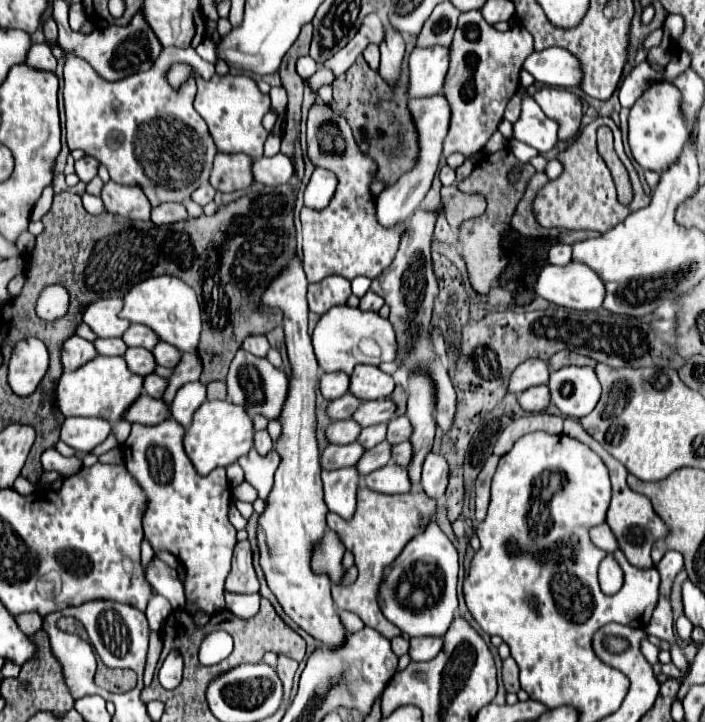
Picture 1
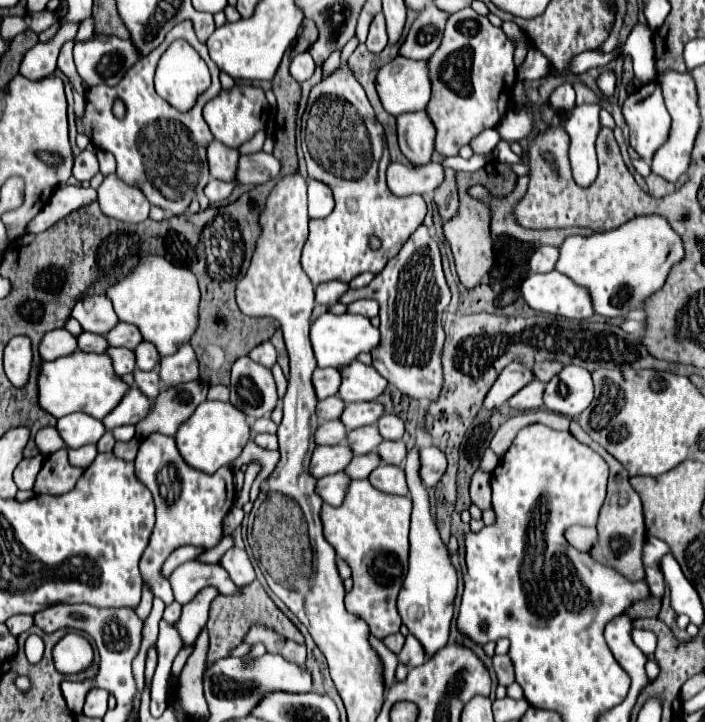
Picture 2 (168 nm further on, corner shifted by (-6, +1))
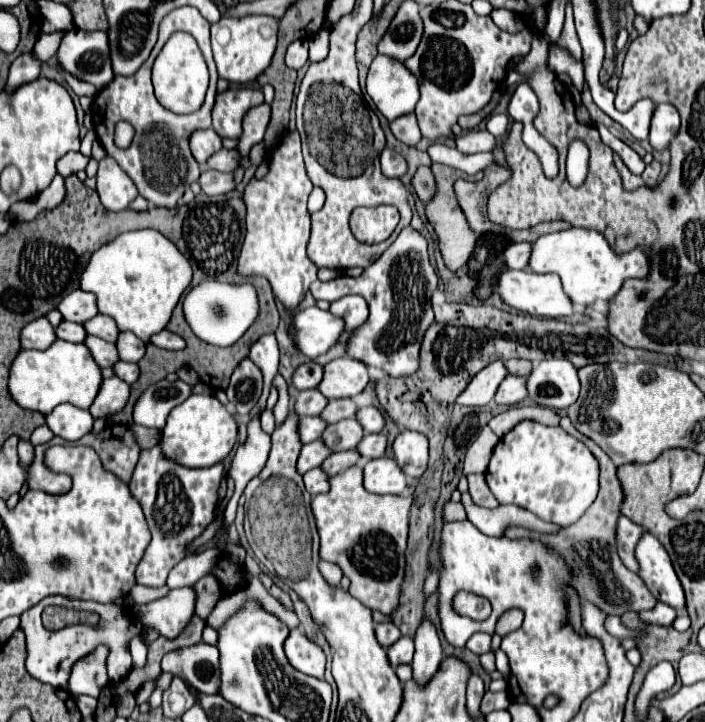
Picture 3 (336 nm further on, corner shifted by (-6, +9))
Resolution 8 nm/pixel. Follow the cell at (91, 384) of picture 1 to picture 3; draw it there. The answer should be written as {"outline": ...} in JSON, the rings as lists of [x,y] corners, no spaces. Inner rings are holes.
{"outline":[[[56,339],[44,351],[20,349],[8,369],[8,393],[22,407],[48,415],[60,403],[72,403],[80,409],[88,409],[100,389],[100,367],[88,357],[88,349],[82,343],[68,343]]]}

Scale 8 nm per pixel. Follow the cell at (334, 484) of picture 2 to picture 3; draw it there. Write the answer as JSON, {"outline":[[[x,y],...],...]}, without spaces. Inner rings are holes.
{"outline":[[[310,469],[308,473],[304,473],[304,487],[310,495],[318,495],[318,493],[326,493],[328,491],[328,477],[322,469]]]}

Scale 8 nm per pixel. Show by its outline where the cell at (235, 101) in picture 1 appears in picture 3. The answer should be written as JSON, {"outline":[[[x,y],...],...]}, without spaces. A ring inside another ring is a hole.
{"outline":[[[228,89],[220,95],[216,95],[216,105],[212,109],[212,121],[214,131],[220,137],[232,137],[238,139],[242,133],[242,117],[246,109],[256,107],[264,101],[264,95],[260,89]]]}

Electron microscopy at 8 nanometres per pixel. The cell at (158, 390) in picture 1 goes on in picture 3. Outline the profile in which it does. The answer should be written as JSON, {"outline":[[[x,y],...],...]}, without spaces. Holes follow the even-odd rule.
{"outline":[[[118,361],[114,363],[114,375],[122,381],[128,381],[128,383],[134,383],[138,379],[138,365],[136,363],[126,363],[126,361]]]}

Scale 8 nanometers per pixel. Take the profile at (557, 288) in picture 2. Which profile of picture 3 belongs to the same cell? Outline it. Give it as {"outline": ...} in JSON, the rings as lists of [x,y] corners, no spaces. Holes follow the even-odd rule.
{"outline":[[[502,271],[498,277],[498,283],[494,287],[494,291],[500,295],[500,299],[514,307],[520,313],[532,315],[532,317],[544,317],[544,319],[558,319],[558,317],[566,317],[572,315],[572,303],[568,301],[568,297],[564,297],[562,285],[560,285],[560,277],[546,273],[546,275],[538,275],[538,273],[528,273],[528,271]]]}

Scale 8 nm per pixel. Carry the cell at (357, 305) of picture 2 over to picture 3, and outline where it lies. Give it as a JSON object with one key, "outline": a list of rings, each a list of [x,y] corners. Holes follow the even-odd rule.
{"outline":[[[348,295],[330,303],[330,313],[344,321],[344,331],[352,331],[362,325],[368,317],[368,305],[362,297]]]}

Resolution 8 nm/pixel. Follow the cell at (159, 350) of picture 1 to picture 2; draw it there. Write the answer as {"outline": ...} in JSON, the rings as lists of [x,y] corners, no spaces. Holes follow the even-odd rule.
{"outline":[[[142,341],[134,349],[134,353],[136,353],[136,365],[138,365],[140,371],[158,371],[158,367],[160,367],[160,353],[158,353],[158,349],[152,343]]]}

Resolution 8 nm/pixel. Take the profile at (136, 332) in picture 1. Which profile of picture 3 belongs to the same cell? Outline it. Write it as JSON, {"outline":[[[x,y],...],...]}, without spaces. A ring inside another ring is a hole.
{"outline":[[[96,315],[96,317],[92,317],[92,319],[88,319],[86,323],[82,323],[84,325],[84,331],[86,331],[86,335],[96,335],[96,337],[100,337],[100,339],[104,339],[104,341],[110,341],[110,343],[114,343],[116,341],[116,323],[110,319],[110,317],[104,317],[104,315]]]}

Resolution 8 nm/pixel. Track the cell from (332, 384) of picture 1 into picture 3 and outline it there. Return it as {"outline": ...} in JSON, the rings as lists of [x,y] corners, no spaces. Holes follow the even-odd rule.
{"outline":[[[308,361],[308,363],[302,363],[294,375],[292,375],[292,385],[296,389],[314,389],[318,383],[320,383],[320,377],[322,377],[322,367]]]}

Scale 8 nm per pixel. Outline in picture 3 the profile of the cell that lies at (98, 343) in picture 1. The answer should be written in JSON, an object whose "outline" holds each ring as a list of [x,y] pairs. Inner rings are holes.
{"outline":[[[62,321],[56,327],[56,337],[70,341],[70,343],[82,343],[84,341],[84,327],[80,323],[70,323],[70,321]]]}

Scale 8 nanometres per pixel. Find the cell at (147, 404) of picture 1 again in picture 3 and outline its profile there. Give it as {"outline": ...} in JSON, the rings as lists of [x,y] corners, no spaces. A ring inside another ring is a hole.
{"outline":[[[110,377],[104,379],[100,383],[98,395],[94,399],[94,403],[90,405],[90,413],[92,417],[108,417],[112,413],[122,411],[122,407],[126,405],[130,395],[130,385],[120,381],[118,377]]]}

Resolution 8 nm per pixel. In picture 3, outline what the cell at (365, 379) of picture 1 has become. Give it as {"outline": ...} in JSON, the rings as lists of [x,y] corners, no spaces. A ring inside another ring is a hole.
{"outline":[[[340,357],[324,365],[324,375],[316,389],[326,399],[342,399],[362,393],[368,381],[370,377],[364,363],[352,361],[350,357]]]}

